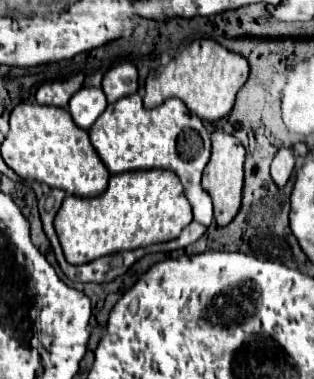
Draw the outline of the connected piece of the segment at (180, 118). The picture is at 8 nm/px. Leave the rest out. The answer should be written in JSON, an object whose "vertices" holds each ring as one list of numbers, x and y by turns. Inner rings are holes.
{"vertices":[[138,93,128,95,108,105,104,115,96,119,88,133,96,153,112,175,154,167,170,169,180,177,184,185,184,193,192,205,194,219,206,227,212,223,212,201,200,185,202,169,210,157,210,133,180,99,168,99,154,109,144,109,142,97]]}

